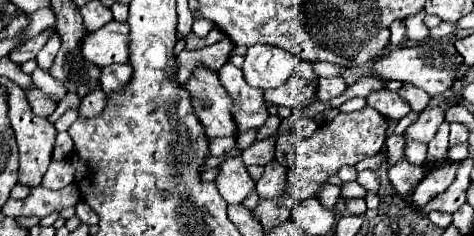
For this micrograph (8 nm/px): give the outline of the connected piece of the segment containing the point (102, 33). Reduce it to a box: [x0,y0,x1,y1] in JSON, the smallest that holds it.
[81,21,129,67]

